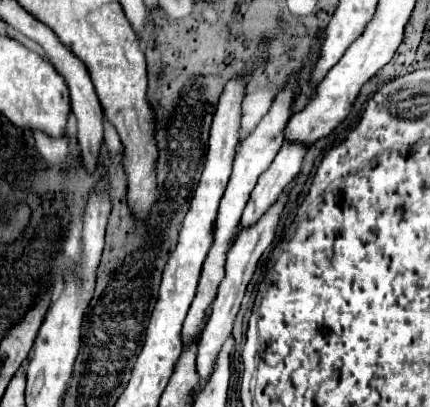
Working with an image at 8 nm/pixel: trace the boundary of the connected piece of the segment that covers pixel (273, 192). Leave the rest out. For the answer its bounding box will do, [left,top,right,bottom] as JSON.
[242,141,308,227]

